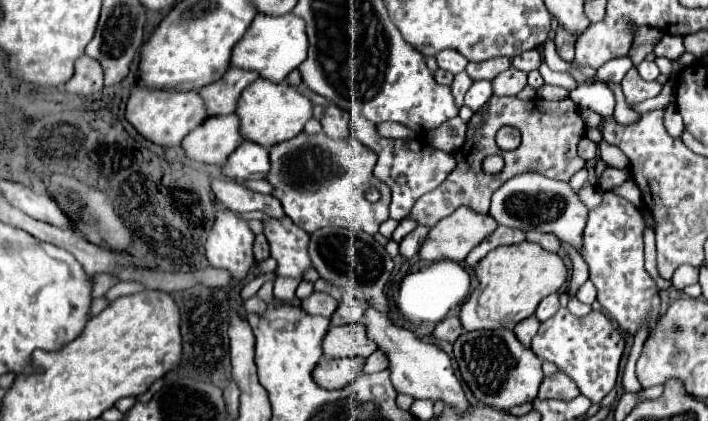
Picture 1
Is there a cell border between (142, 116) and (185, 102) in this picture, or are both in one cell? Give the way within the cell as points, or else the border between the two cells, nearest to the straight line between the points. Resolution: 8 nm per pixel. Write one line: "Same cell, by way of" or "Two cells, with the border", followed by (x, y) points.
Same cell, by way of (161, 104)

